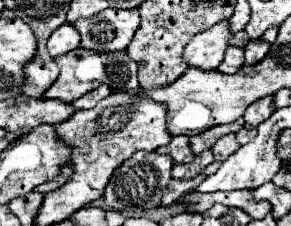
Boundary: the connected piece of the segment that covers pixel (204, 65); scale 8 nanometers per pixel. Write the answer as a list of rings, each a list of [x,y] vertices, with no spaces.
[[[228,20],[216,23],[210,29],[192,37],[192,41],[184,49],[184,59],[188,65],[200,69],[218,69],[230,39],[232,35]]]

